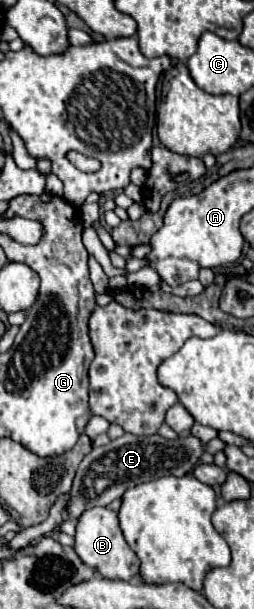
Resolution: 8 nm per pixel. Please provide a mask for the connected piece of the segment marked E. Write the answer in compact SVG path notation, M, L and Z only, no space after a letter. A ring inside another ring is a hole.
M125 433L123 437L111 441L109 445L103 447L93 447L89 455L83 457L73 489L71 489L71 505L69 505L69 515L79 517L85 509L97 507L97 505L109 505L113 499L119 499L125 489L131 489L133 485L141 485L145 481L159 479L163 475L173 475L173 477L183 477L187 475L201 459L205 447L201 441L193 435L179 437L177 441L163 439L161 435L147 435L147 437L137 437L131 433Z

